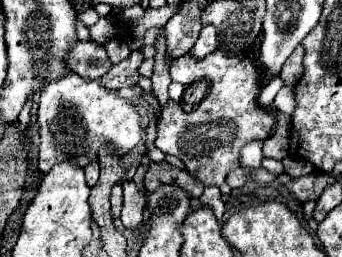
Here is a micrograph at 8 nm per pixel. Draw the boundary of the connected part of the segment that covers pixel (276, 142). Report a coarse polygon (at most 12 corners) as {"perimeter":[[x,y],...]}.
{"perimeter":[[274,106],[276,116],[270,138],[264,140],[264,156],[282,160],[288,156],[290,116]]}

